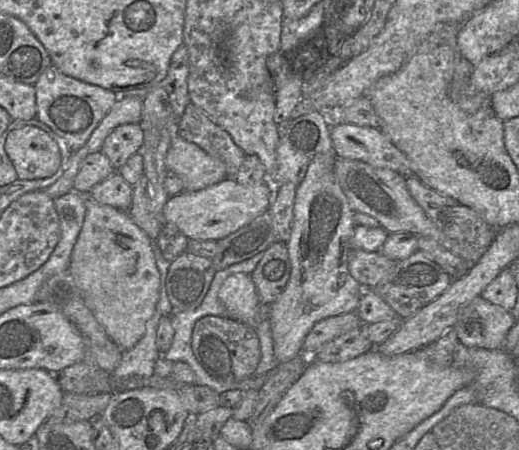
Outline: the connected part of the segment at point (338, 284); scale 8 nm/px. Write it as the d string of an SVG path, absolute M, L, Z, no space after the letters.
M316 154L308 166L303 181L298 185L290 236L286 241L291 272L284 290L269 305L269 323L274 342L274 353L279 363L287 362L303 351L303 342L312 327L322 319L349 312L357 312L363 286L356 281L348 269L350 241L354 233L356 213L342 191L334 173L335 154Z

